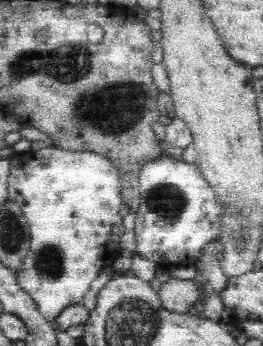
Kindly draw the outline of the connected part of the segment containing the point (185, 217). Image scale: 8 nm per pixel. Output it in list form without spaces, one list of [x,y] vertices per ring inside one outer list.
[[[164,154],[142,165],[139,186],[141,201],[134,228],[135,253],[157,264],[170,260],[175,264],[195,265],[203,247],[219,237],[222,230],[217,195],[199,166]]]

